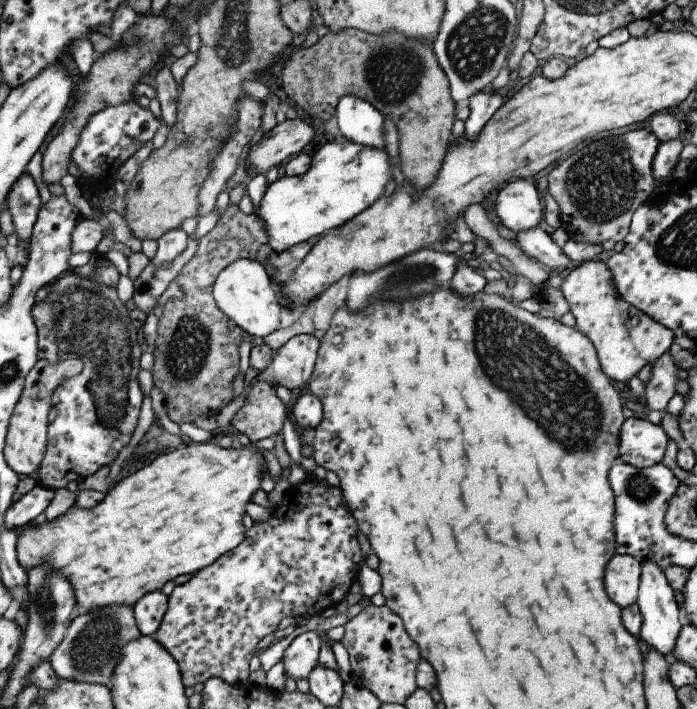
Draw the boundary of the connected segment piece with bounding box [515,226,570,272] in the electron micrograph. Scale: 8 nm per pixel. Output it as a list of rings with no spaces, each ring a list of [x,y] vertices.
[[[540,226],[517,232],[515,237],[520,250],[528,257],[531,256],[536,261],[548,266],[548,270],[556,272],[568,266],[570,259],[554,242],[551,234],[548,234]]]

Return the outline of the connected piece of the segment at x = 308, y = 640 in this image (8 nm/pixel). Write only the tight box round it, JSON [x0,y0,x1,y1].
[282,630,322,681]

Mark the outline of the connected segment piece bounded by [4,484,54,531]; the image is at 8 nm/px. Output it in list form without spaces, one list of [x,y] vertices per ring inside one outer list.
[[[37,484],[7,510],[4,515],[5,525],[9,529],[21,531],[34,524],[36,516],[45,512],[48,504],[52,502],[53,496],[52,489]]]

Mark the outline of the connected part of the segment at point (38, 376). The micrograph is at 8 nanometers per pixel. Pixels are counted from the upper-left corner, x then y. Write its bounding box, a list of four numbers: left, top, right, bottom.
[3,359,84,476]

